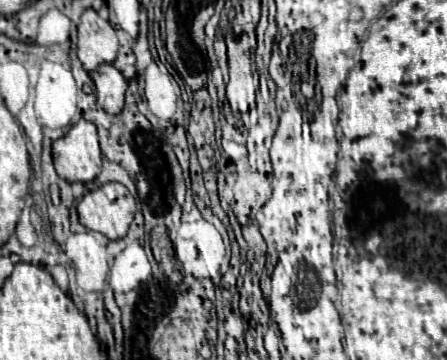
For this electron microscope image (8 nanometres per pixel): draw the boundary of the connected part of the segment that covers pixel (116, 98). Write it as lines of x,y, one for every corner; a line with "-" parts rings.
102,64
98,66
90,78
96,84
96,96
98,104
108,112
108,114
120,114
124,108
124,92
128,88
126,78
112,66
112,64

